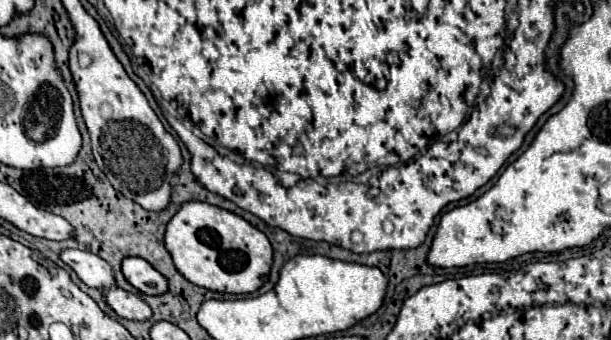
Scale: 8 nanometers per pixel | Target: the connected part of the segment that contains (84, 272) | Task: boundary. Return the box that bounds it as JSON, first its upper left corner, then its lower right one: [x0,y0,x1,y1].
[60,250,116,290]

